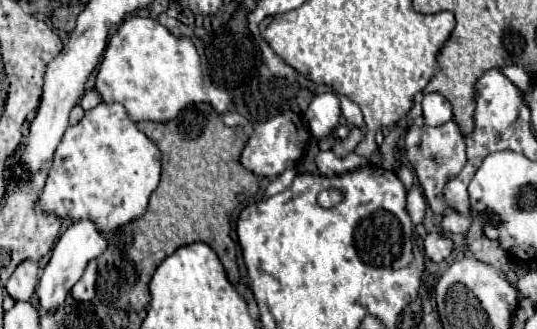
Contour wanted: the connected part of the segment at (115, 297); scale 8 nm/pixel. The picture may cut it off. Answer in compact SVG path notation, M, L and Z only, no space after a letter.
M190 105L168 123L142 121L138 123L138 129L150 139L154 139L150 133L162 133L162 137L156 141L156 147L162 153L160 185L154 189L146 213L140 219L116 229L108 239L108 247L98 259L96 283L100 301L124 311L142 311L150 303L148 283L152 273L160 261L182 247L182 243L200 241L212 245L228 273L230 283L236 283L238 265L234 241L230 239L228 217L238 205L240 193L250 197L258 191L256 175L240 165L240 153L248 141L248 135L242 131L242 127L224 125L218 111L214 111L210 105Z

